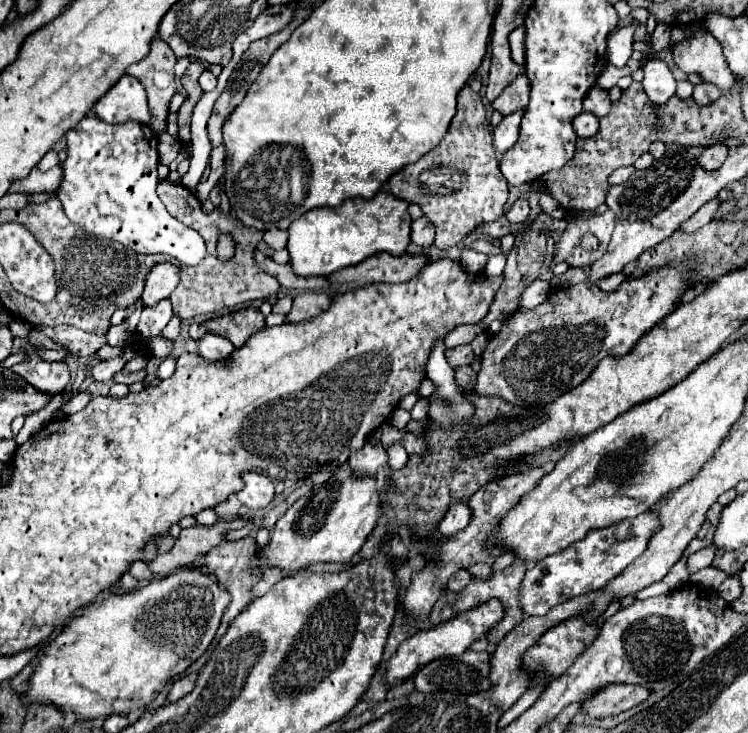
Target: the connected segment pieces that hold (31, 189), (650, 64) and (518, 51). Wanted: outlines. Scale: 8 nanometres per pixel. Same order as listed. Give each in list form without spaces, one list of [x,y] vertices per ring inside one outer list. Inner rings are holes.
[[[59,165],[49,169],[47,173],[41,173],[35,167],[25,179],[15,181],[9,187],[9,193],[27,193],[27,195],[33,195],[33,193],[53,193],[53,191],[57,191],[59,183],[61,183],[61,167]]]
[[[653,59],[653,61],[647,61],[643,71],[645,71],[643,89],[647,97],[657,105],[667,103],[675,95],[675,77],[669,71],[669,67],[663,61]]]
[[[515,29],[509,35],[509,45],[511,45],[511,55],[515,63],[525,63],[525,29]]]

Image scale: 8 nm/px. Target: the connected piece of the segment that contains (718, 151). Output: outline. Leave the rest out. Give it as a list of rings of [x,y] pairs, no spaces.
[[[713,145],[713,147],[707,147],[697,161],[703,169],[713,171],[713,169],[719,169],[723,165],[727,151],[729,151],[729,147],[725,147],[725,145]]]

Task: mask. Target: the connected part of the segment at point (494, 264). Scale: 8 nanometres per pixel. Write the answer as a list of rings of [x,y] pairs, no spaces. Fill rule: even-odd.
[[[502,254],[489,256],[488,262],[485,267],[485,274],[488,276],[499,276],[504,272],[506,264],[506,256]]]

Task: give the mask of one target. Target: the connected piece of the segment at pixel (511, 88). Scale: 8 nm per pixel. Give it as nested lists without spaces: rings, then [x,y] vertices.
[[[521,75],[511,85],[507,85],[507,89],[491,105],[503,115],[509,115],[517,109],[525,109],[527,101],[529,101],[529,79],[527,75]]]

